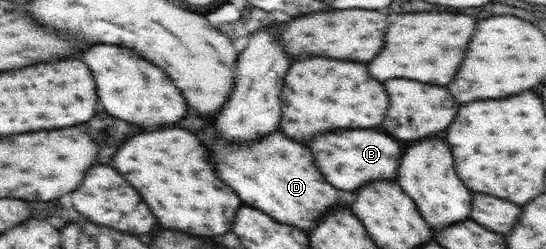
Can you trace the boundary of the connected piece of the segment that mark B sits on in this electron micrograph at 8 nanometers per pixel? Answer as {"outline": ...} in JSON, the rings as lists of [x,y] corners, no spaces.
{"outline":[[[333,130],[311,138],[307,146],[313,152],[317,168],[329,184],[339,190],[357,190],[369,182],[393,178],[401,162],[401,144],[387,134],[375,130]]]}

